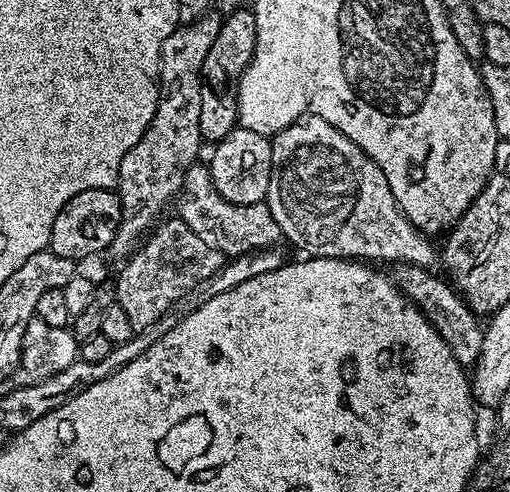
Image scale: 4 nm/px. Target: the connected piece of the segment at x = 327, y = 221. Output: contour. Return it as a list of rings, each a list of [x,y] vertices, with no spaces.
[[[306,115],[272,136],[271,142],[271,185],[264,202],[271,209],[271,217],[279,221],[286,244],[294,243],[299,250],[309,254],[306,256],[317,259],[356,259],[388,265],[410,263],[426,269],[438,266],[439,251],[436,246],[433,248],[434,240],[411,225],[395,201],[395,193],[391,193],[387,177],[383,177],[383,169],[379,169],[379,165],[375,165],[375,161],[371,161],[371,157],[367,157],[359,145],[339,133],[339,129],[327,125],[327,121],[319,117]]]

